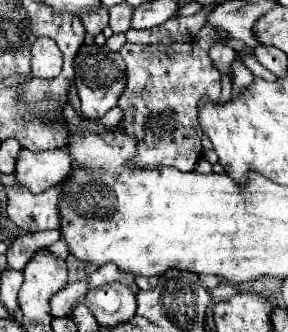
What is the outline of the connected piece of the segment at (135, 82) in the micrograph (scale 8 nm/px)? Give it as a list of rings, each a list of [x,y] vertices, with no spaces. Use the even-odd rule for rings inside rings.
[[[205,26],[193,42],[187,44],[125,44],[121,56],[127,64],[127,88],[119,98],[119,106],[125,116],[119,122],[127,134],[135,134],[139,140],[137,146],[137,164],[149,168],[173,166],[181,172],[195,170],[195,164],[203,152],[201,148],[201,128],[199,128],[199,102],[211,98],[217,102],[221,96],[221,76],[213,62],[207,56],[207,50],[213,42],[229,44],[237,52],[253,54],[254,49],[234,38],[222,39],[211,26]],[[175,94],[177,104],[171,112],[165,112],[165,96]]]

